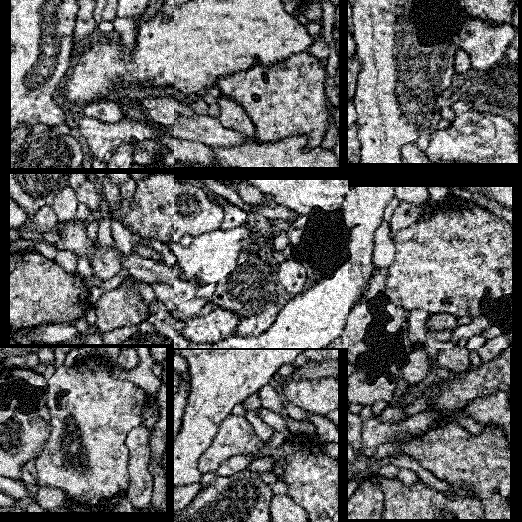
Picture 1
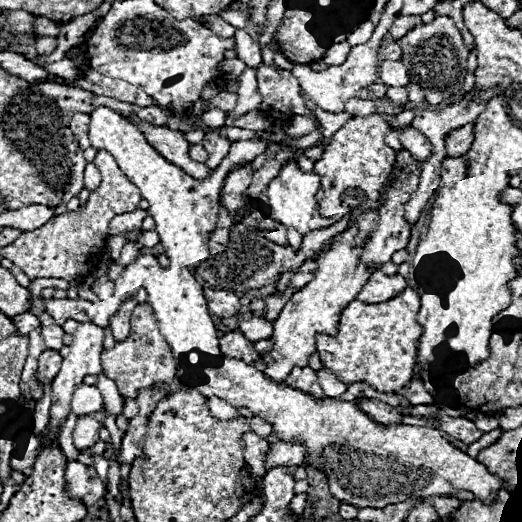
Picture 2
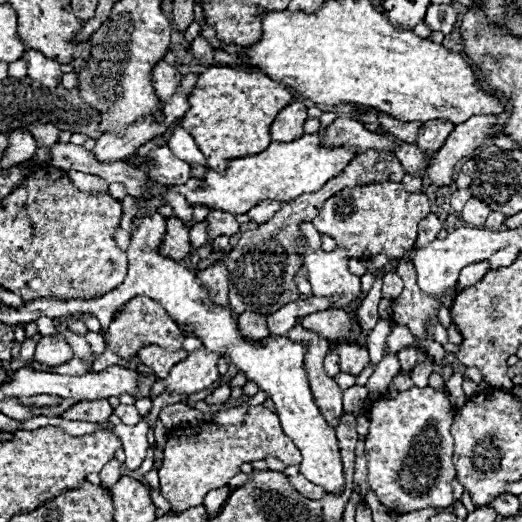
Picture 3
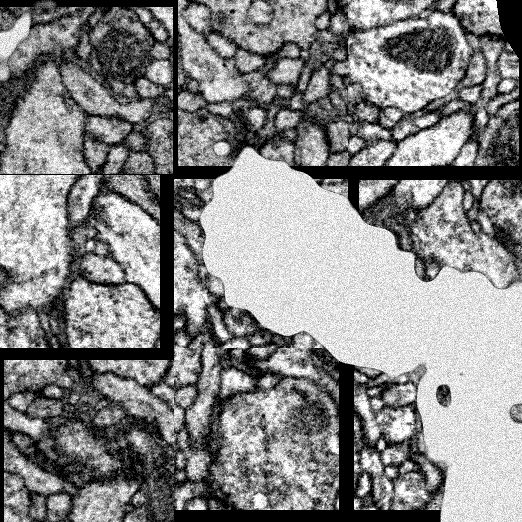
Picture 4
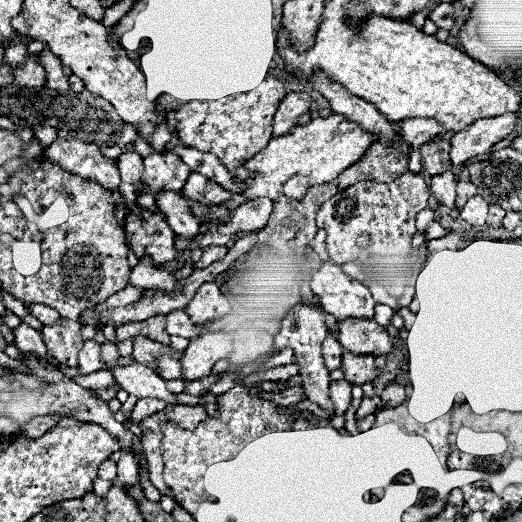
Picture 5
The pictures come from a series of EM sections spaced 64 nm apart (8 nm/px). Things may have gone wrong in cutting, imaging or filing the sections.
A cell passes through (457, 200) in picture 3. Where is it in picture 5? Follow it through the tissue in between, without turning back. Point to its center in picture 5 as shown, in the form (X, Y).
(466, 191)

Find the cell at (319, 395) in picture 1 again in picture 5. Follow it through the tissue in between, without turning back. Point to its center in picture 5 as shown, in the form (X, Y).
(197, 362)

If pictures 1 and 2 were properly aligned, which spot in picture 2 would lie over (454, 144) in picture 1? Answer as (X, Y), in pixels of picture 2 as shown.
(278, 499)

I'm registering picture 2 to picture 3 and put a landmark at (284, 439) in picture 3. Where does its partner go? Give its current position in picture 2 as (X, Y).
(115, 173)

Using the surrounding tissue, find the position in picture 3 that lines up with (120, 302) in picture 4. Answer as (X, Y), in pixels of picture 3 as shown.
(253, 128)

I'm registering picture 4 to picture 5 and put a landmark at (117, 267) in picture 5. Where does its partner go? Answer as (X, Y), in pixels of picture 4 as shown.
(292, 387)

